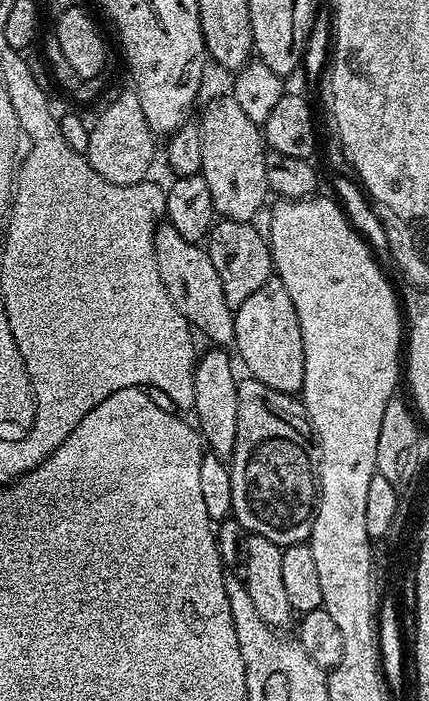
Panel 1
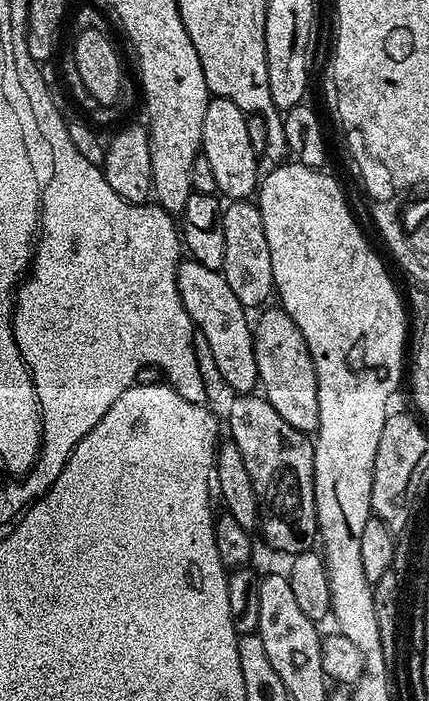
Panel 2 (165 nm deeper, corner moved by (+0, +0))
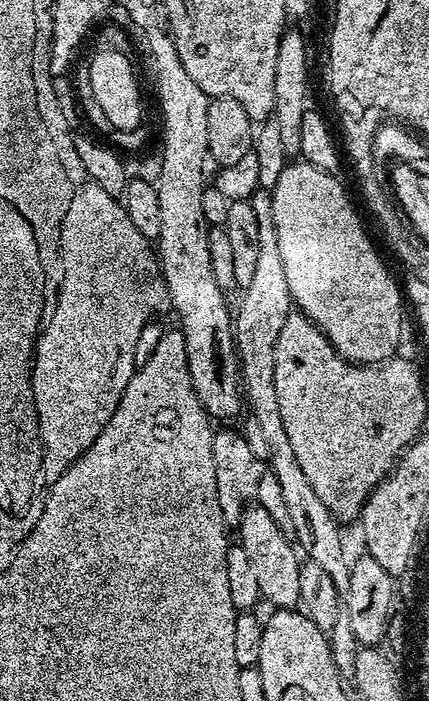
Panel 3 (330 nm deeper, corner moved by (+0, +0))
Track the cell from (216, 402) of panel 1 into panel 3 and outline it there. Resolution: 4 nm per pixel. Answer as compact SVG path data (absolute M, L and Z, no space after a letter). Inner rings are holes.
M255 502L247 505L244 513L240 515L238 531L240 531L238 544L246 550L246 555L250 558L251 569L255 571L261 597L265 601L268 599L272 603L273 609L295 609L300 603L298 574L302 560L290 539L289 533L283 532L278 526L278 522L274 522L274 518L270 518L269 512Z

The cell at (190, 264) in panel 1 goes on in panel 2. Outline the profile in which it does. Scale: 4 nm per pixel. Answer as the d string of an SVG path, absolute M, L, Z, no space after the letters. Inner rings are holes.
M184 258L176 271L176 281L182 306L186 306L186 314L190 314L195 331L204 335L204 344L212 355L212 364L216 367L217 374L224 379L225 386L233 388L233 393L236 394L251 393L258 384L258 366L252 341L254 328L250 320L248 324L249 313L242 302L238 302L238 298L234 298L230 291L223 271Z

